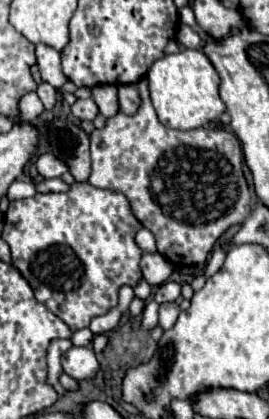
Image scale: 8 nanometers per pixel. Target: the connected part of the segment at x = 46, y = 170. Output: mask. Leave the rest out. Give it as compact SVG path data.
M40 154L34 164L42 178L60 178L68 170L54 154Z

